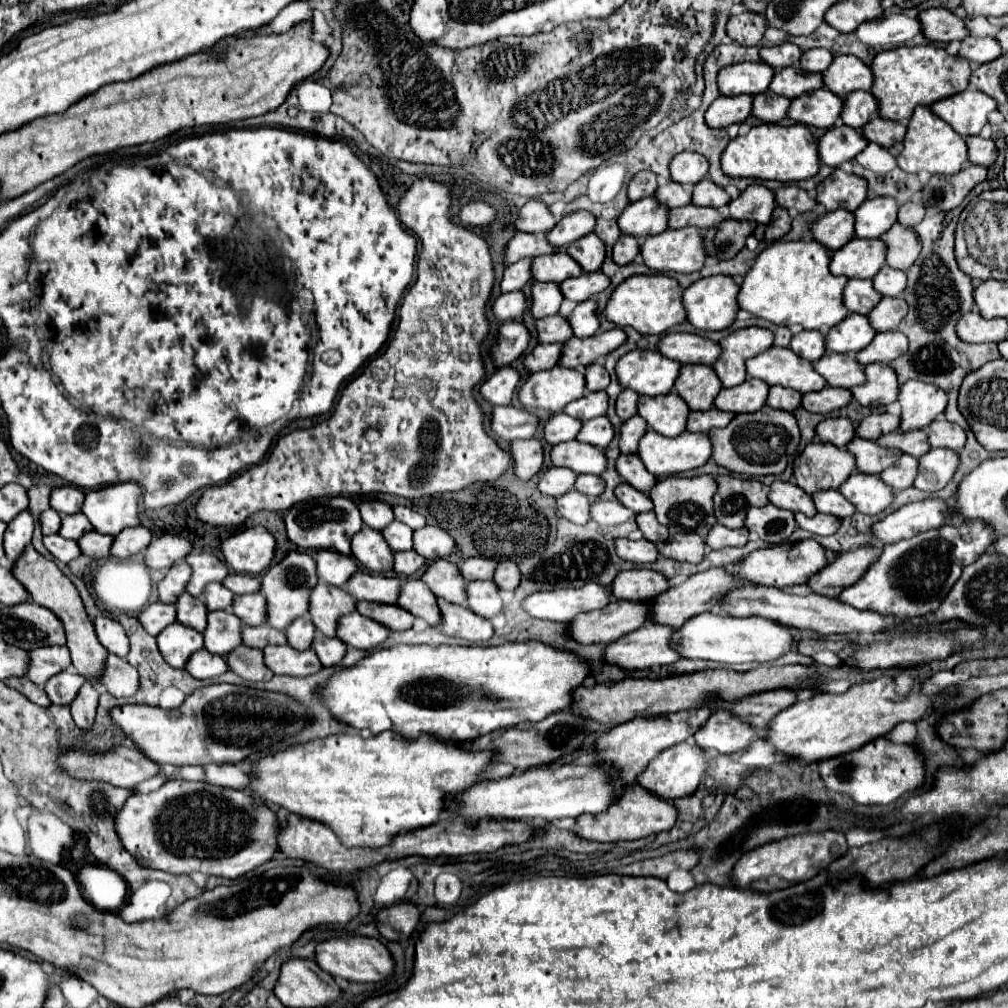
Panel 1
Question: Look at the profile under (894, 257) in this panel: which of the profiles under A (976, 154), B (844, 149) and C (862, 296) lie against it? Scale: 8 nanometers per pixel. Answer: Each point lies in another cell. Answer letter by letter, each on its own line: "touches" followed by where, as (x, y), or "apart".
A: apart
B: apart
C: apart

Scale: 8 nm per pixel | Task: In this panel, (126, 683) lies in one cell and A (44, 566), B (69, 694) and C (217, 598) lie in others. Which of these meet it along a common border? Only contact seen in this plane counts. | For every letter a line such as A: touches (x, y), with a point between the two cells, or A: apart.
A: touches (103, 670)
B: apart
C: apart

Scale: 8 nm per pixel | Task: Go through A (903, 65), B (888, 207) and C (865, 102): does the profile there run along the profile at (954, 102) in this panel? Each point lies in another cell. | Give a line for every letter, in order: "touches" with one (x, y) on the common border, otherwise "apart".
A: touches (949, 96)
B: apart
C: apart

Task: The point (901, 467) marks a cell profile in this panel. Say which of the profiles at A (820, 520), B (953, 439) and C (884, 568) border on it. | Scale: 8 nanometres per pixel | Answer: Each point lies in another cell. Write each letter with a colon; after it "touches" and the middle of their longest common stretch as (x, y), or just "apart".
A: apart
B: apart
C: apart

